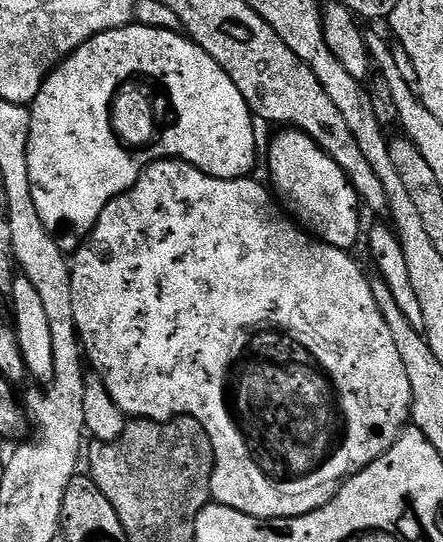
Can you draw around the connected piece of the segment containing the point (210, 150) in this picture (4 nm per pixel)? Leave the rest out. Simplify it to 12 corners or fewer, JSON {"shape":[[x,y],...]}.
{"shape":[[188,35],[92,36],[31,107],[72,254],[156,160],[239,180],[255,117]]}

